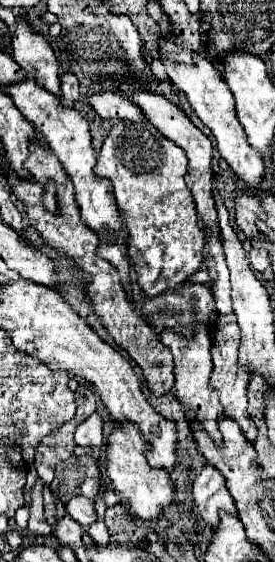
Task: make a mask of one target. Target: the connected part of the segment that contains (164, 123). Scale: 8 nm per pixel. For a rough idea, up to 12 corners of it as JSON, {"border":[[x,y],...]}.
{"border":[[151,90],[133,104],[185,150],[185,182],[199,220],[219,234],[211,192],[211,140],[187,114]]}

